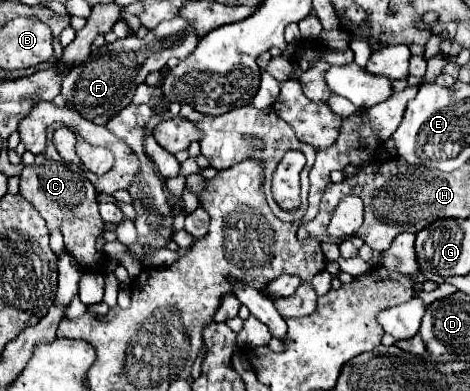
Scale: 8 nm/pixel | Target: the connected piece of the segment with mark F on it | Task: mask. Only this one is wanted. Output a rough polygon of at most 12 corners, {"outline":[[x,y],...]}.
{"outline":[[182,17],[104,47],[62,81],[66,107],[106,125],[138,83],[186,59]]}

